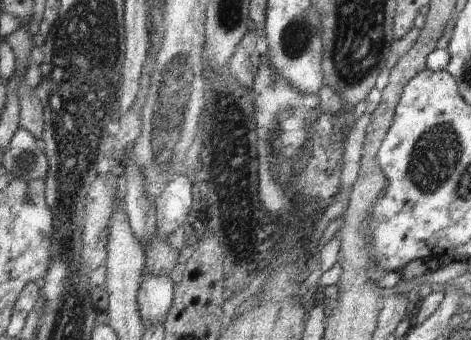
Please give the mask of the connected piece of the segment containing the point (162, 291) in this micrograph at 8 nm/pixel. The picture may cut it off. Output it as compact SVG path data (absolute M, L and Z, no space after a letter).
M144 274L138 297L145 324L166 322L175 298L173 279L165 275Z

